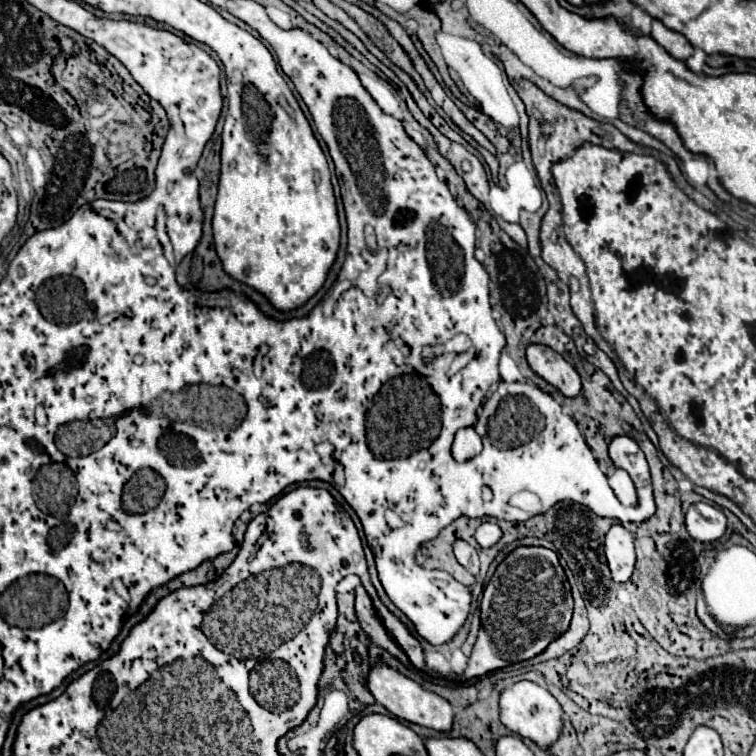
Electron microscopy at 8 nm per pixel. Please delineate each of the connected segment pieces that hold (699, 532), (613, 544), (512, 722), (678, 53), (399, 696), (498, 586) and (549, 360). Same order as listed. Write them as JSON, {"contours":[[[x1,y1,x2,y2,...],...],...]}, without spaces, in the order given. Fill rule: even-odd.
{"contours":[[[706,502,693,504,685,515,687,533,699,543,713,543,723,537,727,529,727,517,720,507],[697,513,697,517,695,517]],[[613,525,605,535,605,557,615,583,631,579,635,565,633,535,623,525]],[[519,681,519,683,511,685,511,687,507,687,501,693,499,707,501,707,501,723,509,731,517,733,519,737,531,739,541,749,549,749,561,737,561,731,563,731,563,709,557,703,557,699,547,689,543,689,537,683]],[[653,21,653,31,651,37,663,47,667,49,667,53,671,53,675,59,689,59,693,55,693,45,677,31,667,29,661,21]],[[377,663,371,673,369,673,369,691,373,693,375,701,381,703,391,715,395,715,397,719,409,721,409,723,417,723,421,727,429,727,441,733,449,733,451,725,453,725,453,707,449,705,447,699,425,691,423,687,419,687,415,681,411,681,409,677,397,673,395,669]],[[517,547,493,573,483,591,481,629,463,681,483,677,513,663,533,659,543,653,551,641,569,629,573,615,571,587,557,555,543,547]],[[529,345,527,361,529,361,529,367,541,379,545,379,565,397,577,397,581,393,579,373,553,349,547,349,545,345]]]}

